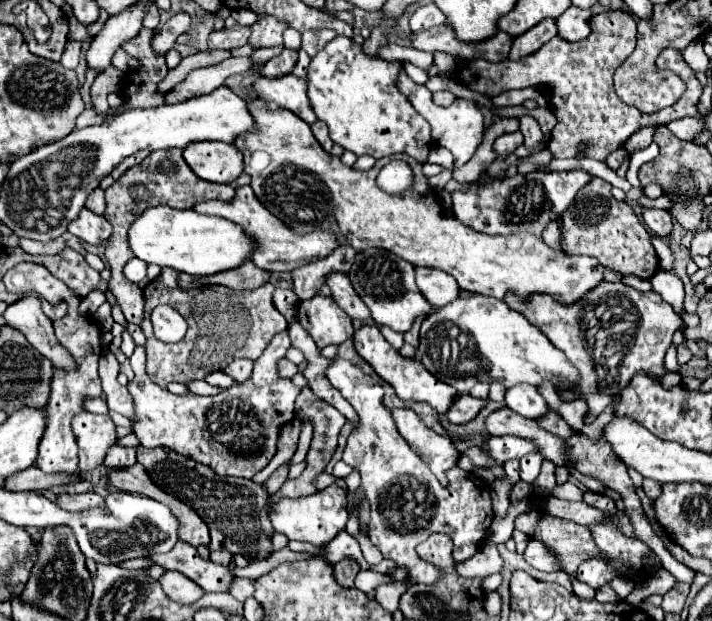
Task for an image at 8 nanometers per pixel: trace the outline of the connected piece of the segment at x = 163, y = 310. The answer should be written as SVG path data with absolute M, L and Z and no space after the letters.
M158 305L152 315L152 325L154 325L154 335L156 339L160 341L166 341L166 343L176 343L184 337L188 325L186 325L186 319L170 305Z

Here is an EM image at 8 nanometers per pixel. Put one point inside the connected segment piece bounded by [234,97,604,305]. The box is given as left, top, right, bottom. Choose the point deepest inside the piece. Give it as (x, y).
(292, 175)

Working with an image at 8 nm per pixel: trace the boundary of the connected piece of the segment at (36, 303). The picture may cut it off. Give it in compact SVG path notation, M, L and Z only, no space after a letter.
M26 295L20 301L8 305L8 309L4 311L4 319L8 321L8 325L18 329L34 345L34 349L50 359L54 369L76 369L74 357L54 337L52 321L42 313L40 299L36 295Z

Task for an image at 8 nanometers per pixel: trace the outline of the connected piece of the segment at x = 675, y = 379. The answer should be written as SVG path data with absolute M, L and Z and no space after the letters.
M650 371L646 372L650 377L658 380L665 389L670 389L673 386L680 384L682 376L680 373L667 373L662 376L657 376Z

